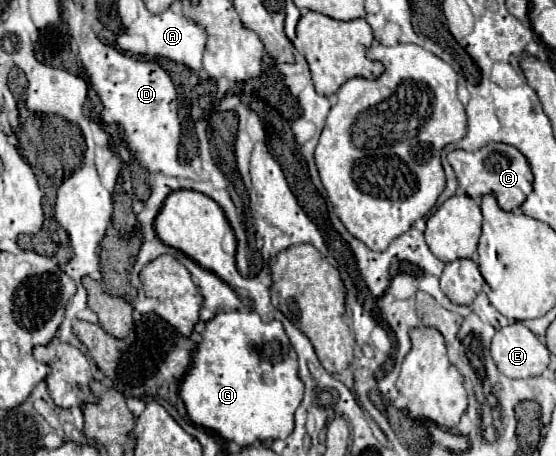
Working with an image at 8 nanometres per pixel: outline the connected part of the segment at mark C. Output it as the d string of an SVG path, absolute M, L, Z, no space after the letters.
M488 143L478 151L450 151L448 153L448 163L452 165L460 187L466 191L470 197L484 197L492 193L500 207L504 211L514 211L518 209L526 197L532 193L532 169L528 159L512 145L506 143Z

